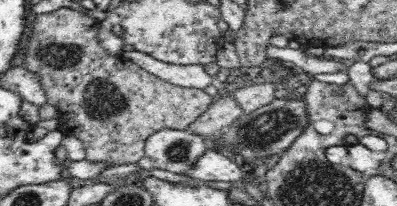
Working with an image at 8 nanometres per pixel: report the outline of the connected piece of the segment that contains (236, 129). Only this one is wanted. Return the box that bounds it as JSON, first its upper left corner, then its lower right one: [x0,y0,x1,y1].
[202,98,308,168]

